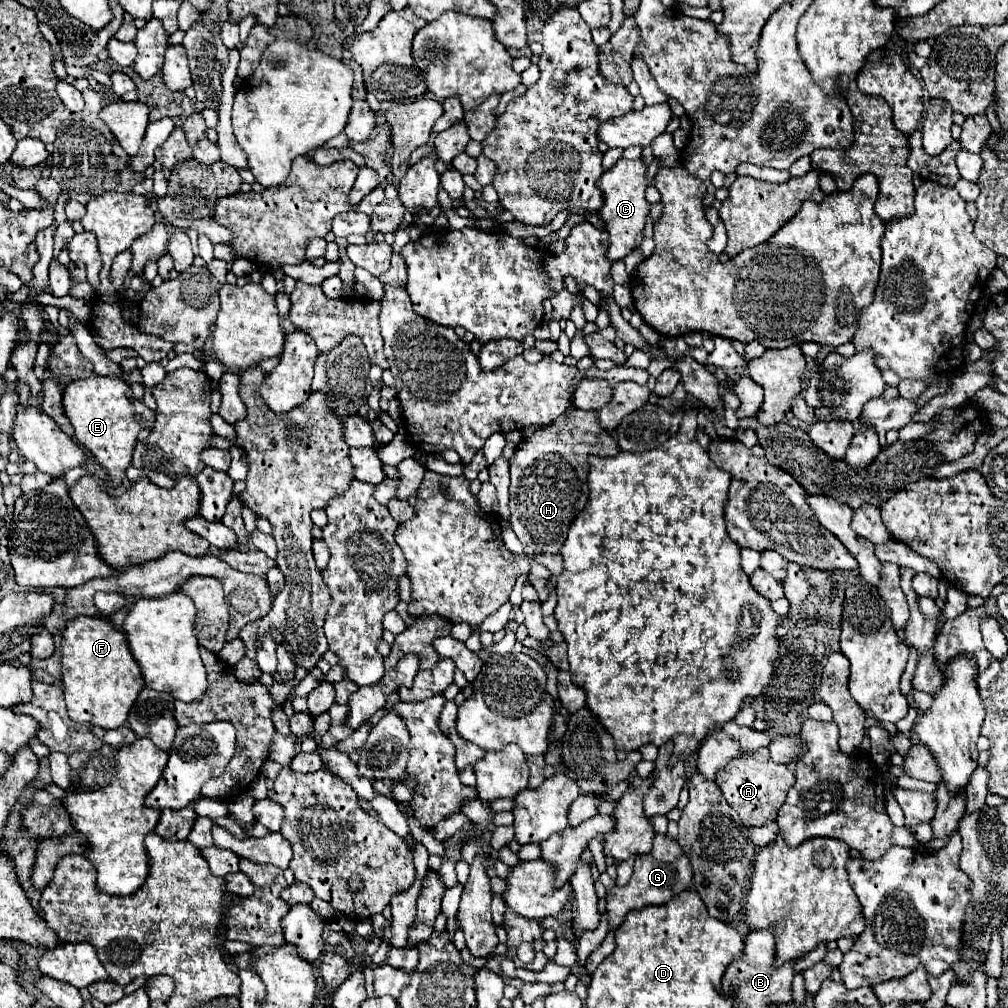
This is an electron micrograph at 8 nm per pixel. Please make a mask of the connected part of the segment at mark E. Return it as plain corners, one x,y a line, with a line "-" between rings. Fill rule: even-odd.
92,374
90,378
70,380
64,388
64,410
76,430
76,440
96,456
112,476
112,482
124,480
140,430
150,430
156,424
156,414
142,400
132,398
130,384
120,376

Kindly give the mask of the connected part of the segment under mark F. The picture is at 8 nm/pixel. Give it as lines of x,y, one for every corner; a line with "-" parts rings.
78,616
66,624
62,638
62,688
66,692
68,714
74,722
88,722
102,728
118,728
126,722
130,706
136,702
140,690
144,688
144,678
138,662
130,654
126,644
126,632
116,630
108,618
102,616

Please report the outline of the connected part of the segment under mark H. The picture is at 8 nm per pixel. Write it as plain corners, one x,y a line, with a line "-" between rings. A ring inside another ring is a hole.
578,408
522,440
510,460
510,524
518,540
524,546
540,544
540,552
560,552
570,524
584,510
588,500
588,456
616,456
618,452
618,442
608,430
602,430
598,412

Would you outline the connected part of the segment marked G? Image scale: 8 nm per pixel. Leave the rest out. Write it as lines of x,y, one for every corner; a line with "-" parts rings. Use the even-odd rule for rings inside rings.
656,834
652,852
650,854
640,854
636,858
634,874
632,874
630,882
622,888
616,886
612,892
608,892
606,910
608,910
610,926
618,928
624,922
624,918
630,910
640,910
644,906
666,904
668,900
672,900
672,896
680,894
684,890
690,890
692,888
692,878
694,878
694,870
690,866
688,856
678,846
678,840
668,838
668,834

